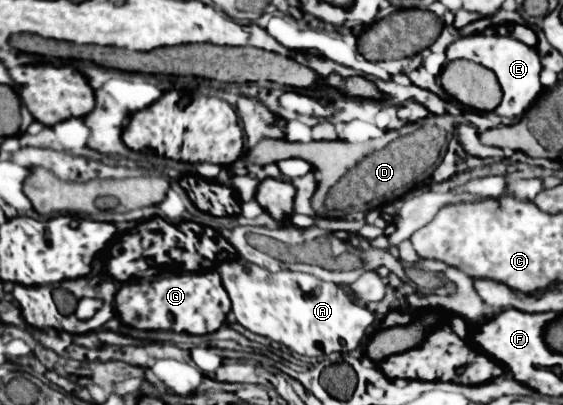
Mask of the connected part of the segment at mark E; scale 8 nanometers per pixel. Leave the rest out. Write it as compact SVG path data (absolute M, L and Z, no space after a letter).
M473 34L473 36L457 38L447 48L447 60L457 60L457 58L471 60L471 62L481 64L495 72L495 76L501 84L501 90L503 90L503 100L501 100L499 108L495 108L495 112L499 116L507 116L507 118L521 116L533 104L533 100L539 96L539 92L543 90L543 86L539 82L539 72L541 72L539 54L535 52L535 48L529 48L527 44L523 44L511 36Z

